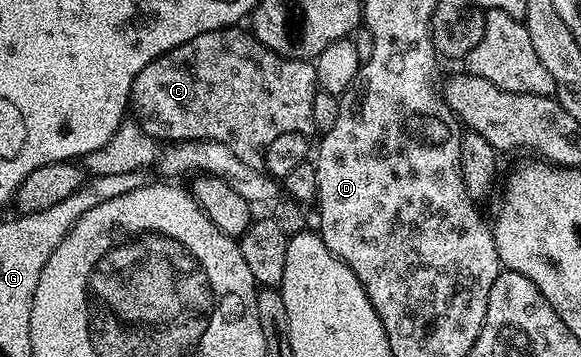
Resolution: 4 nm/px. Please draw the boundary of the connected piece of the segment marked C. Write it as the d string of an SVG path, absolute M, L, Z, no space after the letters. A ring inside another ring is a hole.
M242 27L217 29L196 35L188 43L180 43L172 51L160 55L140 75L134 77L130 88L129 108L133 120L147 135L162 143L175 141L215 141L224 143L252 167L262 169L266 148L285 133L315 132L312 119L312 99L319 92L313 64L301 57L281 57L276 51L264 47L253 32Z

